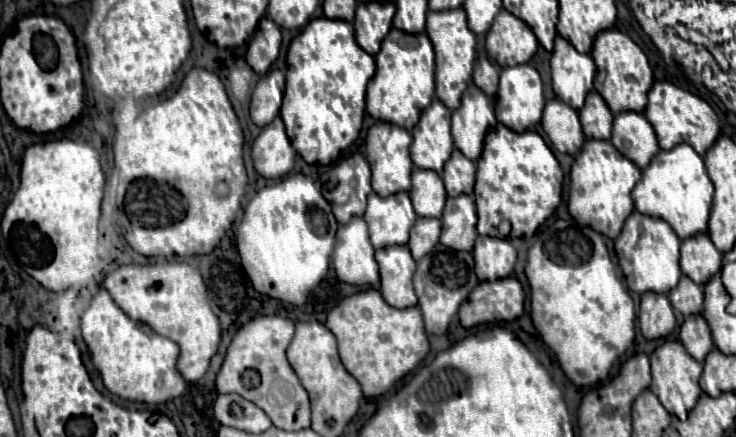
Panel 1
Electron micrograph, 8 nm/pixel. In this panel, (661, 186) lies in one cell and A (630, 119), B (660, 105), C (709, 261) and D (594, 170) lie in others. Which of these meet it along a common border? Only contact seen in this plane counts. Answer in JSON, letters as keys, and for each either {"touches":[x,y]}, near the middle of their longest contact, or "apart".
{"A":{"touches":[651,160]},"B":{"touches":[687,144]},"C":{"touches":[693,235]},"D":{"touches":[633,189]}}

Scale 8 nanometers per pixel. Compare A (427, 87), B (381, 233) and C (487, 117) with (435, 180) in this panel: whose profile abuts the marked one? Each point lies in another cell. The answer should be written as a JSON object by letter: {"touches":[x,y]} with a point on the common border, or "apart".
{"A":"apart","B":{"touches":[413,205]},"C":"apart"}

